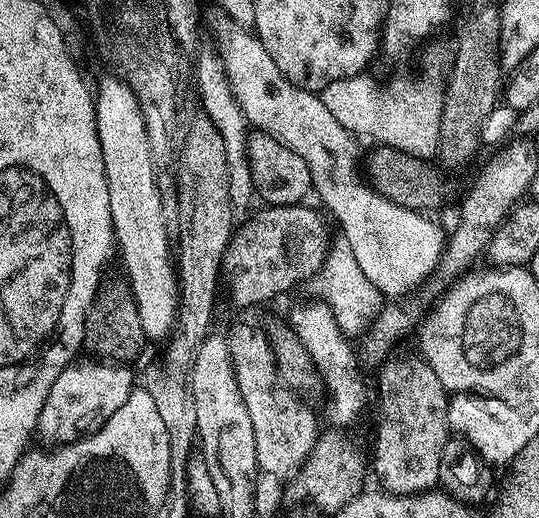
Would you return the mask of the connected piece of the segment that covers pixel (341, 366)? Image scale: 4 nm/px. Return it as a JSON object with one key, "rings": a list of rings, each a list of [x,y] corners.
{"rings":[[[317,302],[318,304],[308,304],[304,308],[298,308],[294,313],[289,313],[288,322],[296,334],[299,335],[300,341],[307,347],[312,358],[317,364],[317,371],[320,373],[324,384],[330,387],[330,396],[334,401],[330,404],[330,420],[331,425],[337,426],[339,429],[346,430],[350,423],[357,418],[362,412],[362,407],[366,404],[366,384],[362,381],[362,376],[358,373],[358,368],[354,365],[354,356],[356,360],[356,348],[354,348],[351,341],[343,335],[340,330],[334,312],[324,302]]]}

